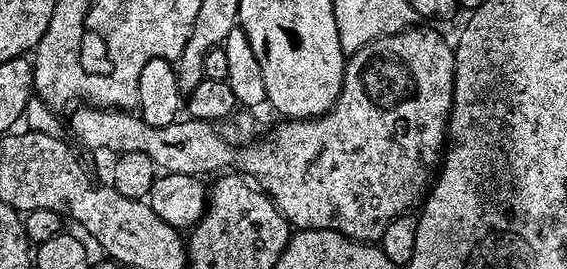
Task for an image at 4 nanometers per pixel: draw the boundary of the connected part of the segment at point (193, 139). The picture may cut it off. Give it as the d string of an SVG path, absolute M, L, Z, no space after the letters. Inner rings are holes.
M439 44L439 58L435 60L435 76L423 76L423 82L419 82L419 94L421 96L415 96L411 102L407 104L401 104L405 108L399 108L399 112L395 110L393 114L385 114L385 116L375 116L375 122L361 122L361 130L353 130L355 126L353 124L345 124L347 128L341 128L341 122L339 118L337 120L323 120L319 121L317 118L295 118L292 120L281 120L281 123L270 132L266 138L261 138L258 142L254 140L246 141L244 144L237 144L241 146L232 146L223 135L217 131L218 127L212 122L204 122L198 118L191 118L188 116L182 117L176 122L167 124L166 126L152 126L147 124L133 112L126 112L120 108L98 108L96 105L85 104L81 107L82 110L74 112L70 118L67 118L68 129L73 129L73 134L82 142L85 146L90 146L93 150L110 150L113 156L119 154L126 154L127 152L143 152L147 156L151 156L151 160L157 165L158 171L167 174L196 174L198 176L206 176L205 174L213 174L212 176L220 175L225 171L233 171L246 179L252 180L260 189L264 190L269 195L271 201L277 205L277 211L289 221L290 227L296 228L297 230L334 230L339 232L343 236L348 238L355 238L359 242L371 242L376 243L383 236L383 228L387 228L387 224L391 224L393 218L397 218L403 213L412 211L414 208L428 195L431 189L431 183L434 181L435 175L438 173L439 165L443 160L443 151L447 146L447 131L449 129L449 113L453 111L453 60L455 52L447 52L447 48L443 48L443 44ZM395 114L405 114L405 126L399 126L399 124L389 124ZM355 152L357 152L357 160L359 156L363 156L363 160L373 160L373 162L355 162Z

